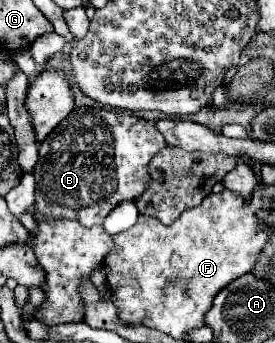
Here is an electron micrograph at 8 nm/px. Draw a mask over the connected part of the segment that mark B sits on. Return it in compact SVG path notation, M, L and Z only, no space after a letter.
M102 105L76 107L52 133L40 143L40 159L34 167L36 177L36 211L34 219L78 219L86 227L102 225L104 217L122 201L136 201L148 181L148 161L164 149L164 137L156 131L154 123L134 115L114 113Z

